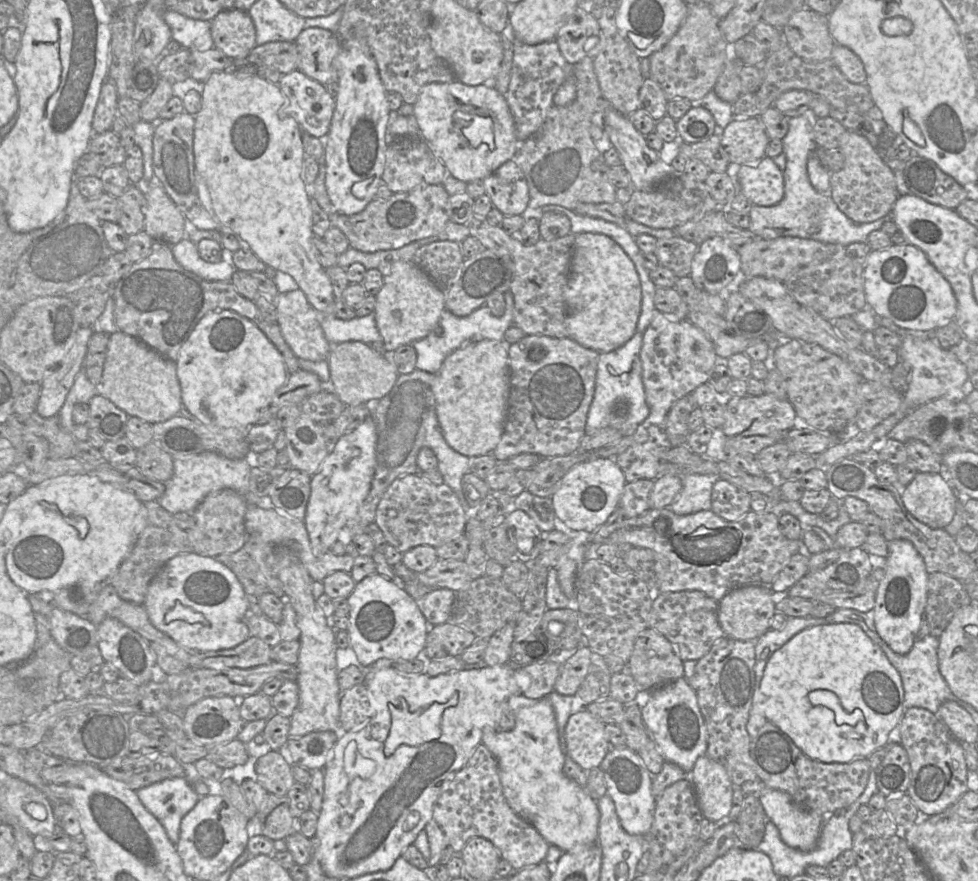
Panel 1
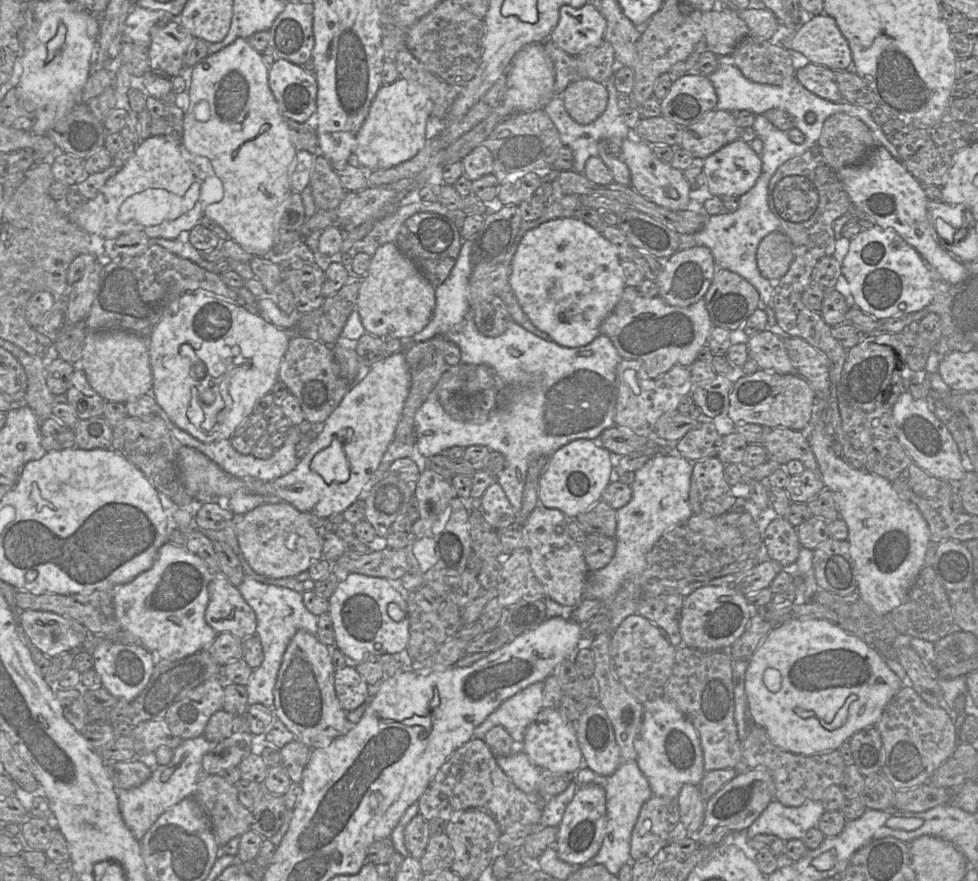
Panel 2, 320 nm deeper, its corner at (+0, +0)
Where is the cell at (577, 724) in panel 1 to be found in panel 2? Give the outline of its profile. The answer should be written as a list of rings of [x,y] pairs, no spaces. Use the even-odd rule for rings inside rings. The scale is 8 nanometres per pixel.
[[[542,709],[528,725],[523,743],[517,748],[521,748],[537,768],[545,769],[551,775],[574,775],[580,768],[588,767],[579,747],[574,723],[557,709]]]

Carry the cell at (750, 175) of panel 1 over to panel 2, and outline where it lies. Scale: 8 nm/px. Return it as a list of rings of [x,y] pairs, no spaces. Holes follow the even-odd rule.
[[[738,138],[706,157],[702,169],[713,196],[740,197],[755,185],[762,160],[750,144]]]

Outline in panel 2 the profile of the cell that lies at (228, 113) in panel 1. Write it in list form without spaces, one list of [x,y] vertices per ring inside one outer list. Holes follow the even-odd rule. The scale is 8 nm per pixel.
[[[237,38],[233,43],[226,46],[217,53],[211,54],[197,63],[191,69],[191,86],[189,89],[189,108],[184,113],[182,145],[192,154],[208,158],[212,164],[216,176],[223,185],[223,198],[216,203],[206,206],[203,215],[215,221],[225,230],[229,238],[239,244],[252,256],[270,255],[275,244],[275,233],[277,229],[277,212],[280,205],[292,192],[290,185],[290,173],[295,163],[297,150],[290,140],[287,120],[282,116],[278,103],[269,87],[269,68],[265,64],[262,54],[256,51],[248,39]]]

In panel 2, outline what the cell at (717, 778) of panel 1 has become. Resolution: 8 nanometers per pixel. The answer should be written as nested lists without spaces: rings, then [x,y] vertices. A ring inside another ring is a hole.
[[[685,784],[678,796],[677,801],[680,810],[680,822],[685,826],[690,836],[694,836],[702,827],[705,816],[705,801],[699,787]]]

